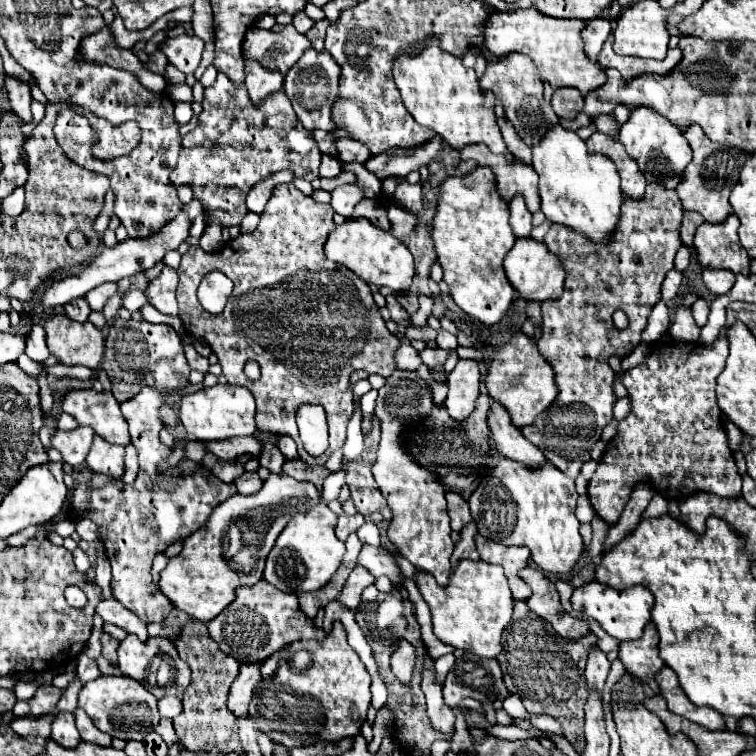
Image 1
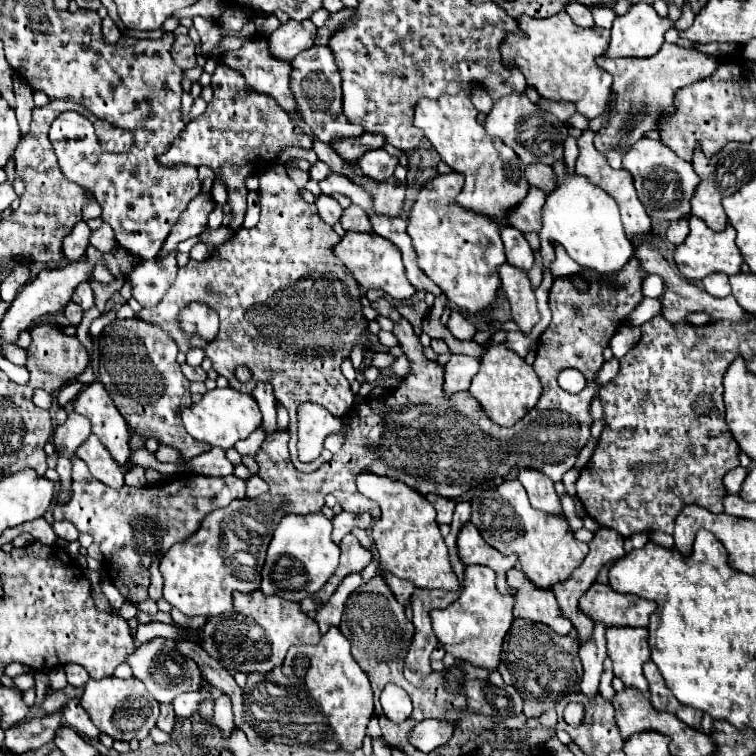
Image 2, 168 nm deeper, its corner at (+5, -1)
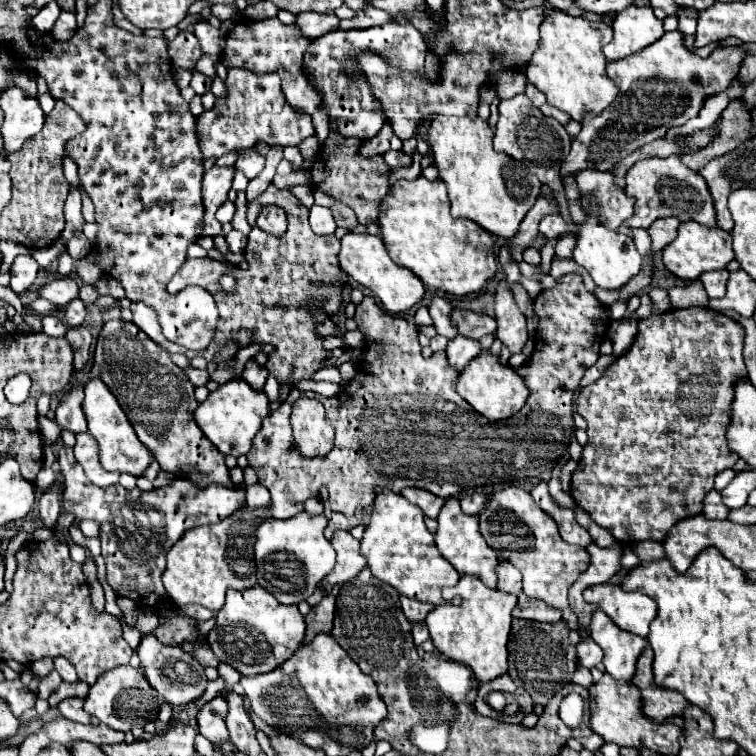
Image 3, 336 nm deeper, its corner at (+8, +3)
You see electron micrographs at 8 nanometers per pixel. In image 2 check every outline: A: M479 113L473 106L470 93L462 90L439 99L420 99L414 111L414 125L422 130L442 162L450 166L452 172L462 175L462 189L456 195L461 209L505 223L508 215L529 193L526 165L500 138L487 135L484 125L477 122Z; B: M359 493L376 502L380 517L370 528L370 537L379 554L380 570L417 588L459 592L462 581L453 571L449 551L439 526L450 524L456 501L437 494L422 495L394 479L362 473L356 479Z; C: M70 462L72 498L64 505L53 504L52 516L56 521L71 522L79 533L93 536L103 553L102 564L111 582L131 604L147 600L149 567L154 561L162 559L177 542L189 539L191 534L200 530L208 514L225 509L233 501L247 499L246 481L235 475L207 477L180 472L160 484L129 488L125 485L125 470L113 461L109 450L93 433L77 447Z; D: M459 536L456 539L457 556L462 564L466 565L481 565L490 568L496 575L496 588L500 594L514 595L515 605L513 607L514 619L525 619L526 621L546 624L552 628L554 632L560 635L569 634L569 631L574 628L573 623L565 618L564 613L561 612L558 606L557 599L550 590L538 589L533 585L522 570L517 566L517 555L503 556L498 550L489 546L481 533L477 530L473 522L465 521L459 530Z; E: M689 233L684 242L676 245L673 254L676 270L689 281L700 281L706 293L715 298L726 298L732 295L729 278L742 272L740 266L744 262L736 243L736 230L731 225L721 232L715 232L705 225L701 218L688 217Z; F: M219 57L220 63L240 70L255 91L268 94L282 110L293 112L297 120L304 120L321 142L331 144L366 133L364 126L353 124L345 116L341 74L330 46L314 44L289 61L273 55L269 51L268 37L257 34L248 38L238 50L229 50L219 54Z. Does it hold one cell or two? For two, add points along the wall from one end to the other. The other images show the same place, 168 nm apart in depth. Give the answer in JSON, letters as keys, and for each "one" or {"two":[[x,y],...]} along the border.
{"A":"one","B":{"two":[[424,495],[435,511],[437,525]]},"C":{"two":[[75,455],[88,467],[89,472],[105,485],[115,489],[124,485]]},"D":{"two":[[516,566],[513,566],[505,574],[506,583],[514,591],[513,594]]},"E":{"two":[[729,277],[722,272],[713,272],[700,281]]},"F":{"two":[[292,61],[289,79],[290,88],[294,94],[296,106],[304,119]]}}

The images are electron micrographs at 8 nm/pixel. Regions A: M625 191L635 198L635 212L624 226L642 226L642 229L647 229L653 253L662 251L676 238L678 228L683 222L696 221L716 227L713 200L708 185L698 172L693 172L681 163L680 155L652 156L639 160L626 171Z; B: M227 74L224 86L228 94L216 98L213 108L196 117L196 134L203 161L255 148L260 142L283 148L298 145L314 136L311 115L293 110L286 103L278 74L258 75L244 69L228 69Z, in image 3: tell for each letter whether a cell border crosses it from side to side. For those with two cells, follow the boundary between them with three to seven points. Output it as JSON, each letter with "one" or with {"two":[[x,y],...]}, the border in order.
{"A":{"two":[[681,222],[674,216],[662,216],[658,217],[646,228]]},"B":"one"}

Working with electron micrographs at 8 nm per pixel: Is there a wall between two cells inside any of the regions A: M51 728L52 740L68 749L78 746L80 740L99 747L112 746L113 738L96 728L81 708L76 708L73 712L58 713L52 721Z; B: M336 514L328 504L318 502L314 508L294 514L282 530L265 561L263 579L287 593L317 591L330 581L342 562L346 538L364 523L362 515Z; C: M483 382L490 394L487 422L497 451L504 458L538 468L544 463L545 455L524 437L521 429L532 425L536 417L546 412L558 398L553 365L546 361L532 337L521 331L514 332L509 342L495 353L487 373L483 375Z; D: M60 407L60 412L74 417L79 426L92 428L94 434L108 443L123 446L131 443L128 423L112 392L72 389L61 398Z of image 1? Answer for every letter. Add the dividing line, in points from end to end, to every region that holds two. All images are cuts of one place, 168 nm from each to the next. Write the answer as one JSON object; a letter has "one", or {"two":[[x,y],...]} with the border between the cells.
{"A":{"two":[[73,712],[74,724],[81,739]]},"B":{"two":[[338,516],[334,533],[344,542]]},"C":{"two":[[490,399],[494,398],[505,407],[511,421],[520,430]]},"D":"one"}

